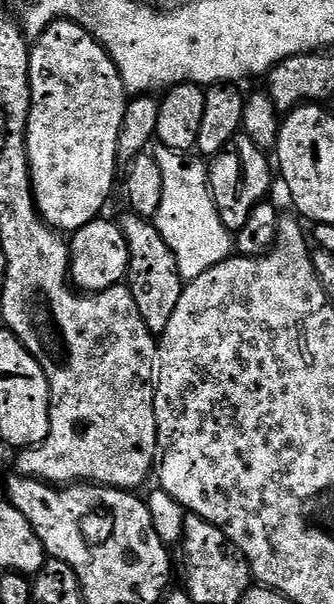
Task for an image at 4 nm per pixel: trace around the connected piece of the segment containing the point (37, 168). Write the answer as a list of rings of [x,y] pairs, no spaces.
[[[55,21],[47,28],[47,32],[38,38],[39,42],[34,42],[31,51],[31,62],[29,63],[29,79],[31,80],[31,114],[27,120],[27,158],[31,167],[31,189],[35,192],[35,203],[42,214],[43,220],[56,231],[73,235],[85,223],[96,220],[99,213],[107,205],[107,200],[111,197],[111,192],[115,189],[115,172],[121,166],[119,156],[119,136],[121,135],[121,123],[125,119],[125,111],[129,94],[123,86],[123,77],[119,74],[119,69],[113,63],[113,59],[107,54],[103,44],[75,21]]]

